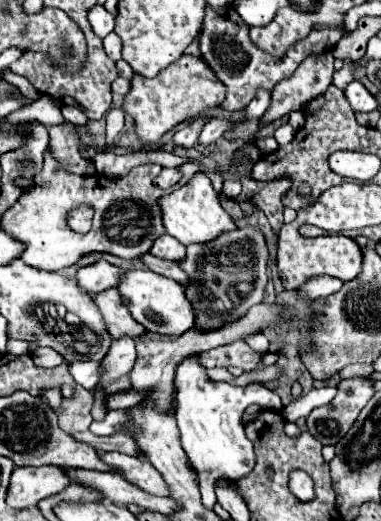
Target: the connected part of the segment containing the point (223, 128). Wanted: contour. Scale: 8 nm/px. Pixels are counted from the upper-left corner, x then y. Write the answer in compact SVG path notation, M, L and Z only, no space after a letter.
M210 119L202 133L200 133L200 143L202 145L210 145L212 141L220 139L228 129L232 129L236 125L236 121L228 121L228 119Z

